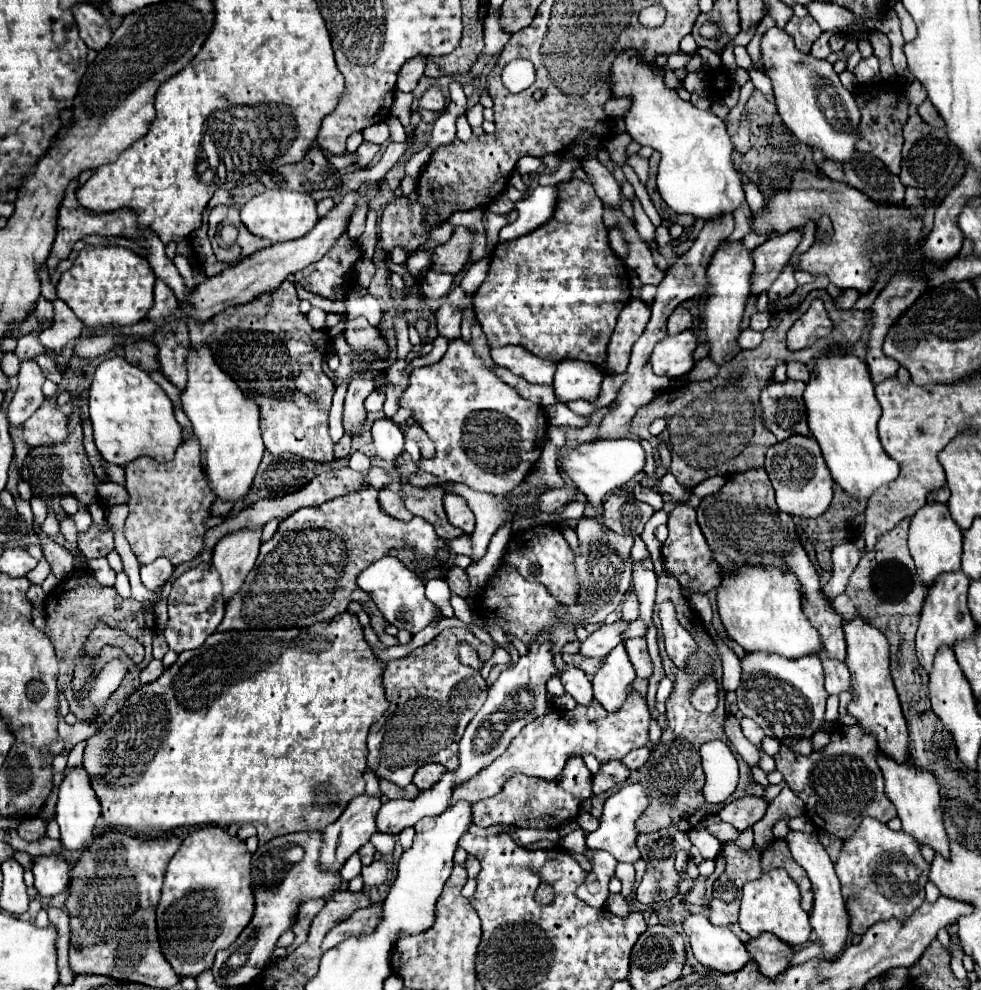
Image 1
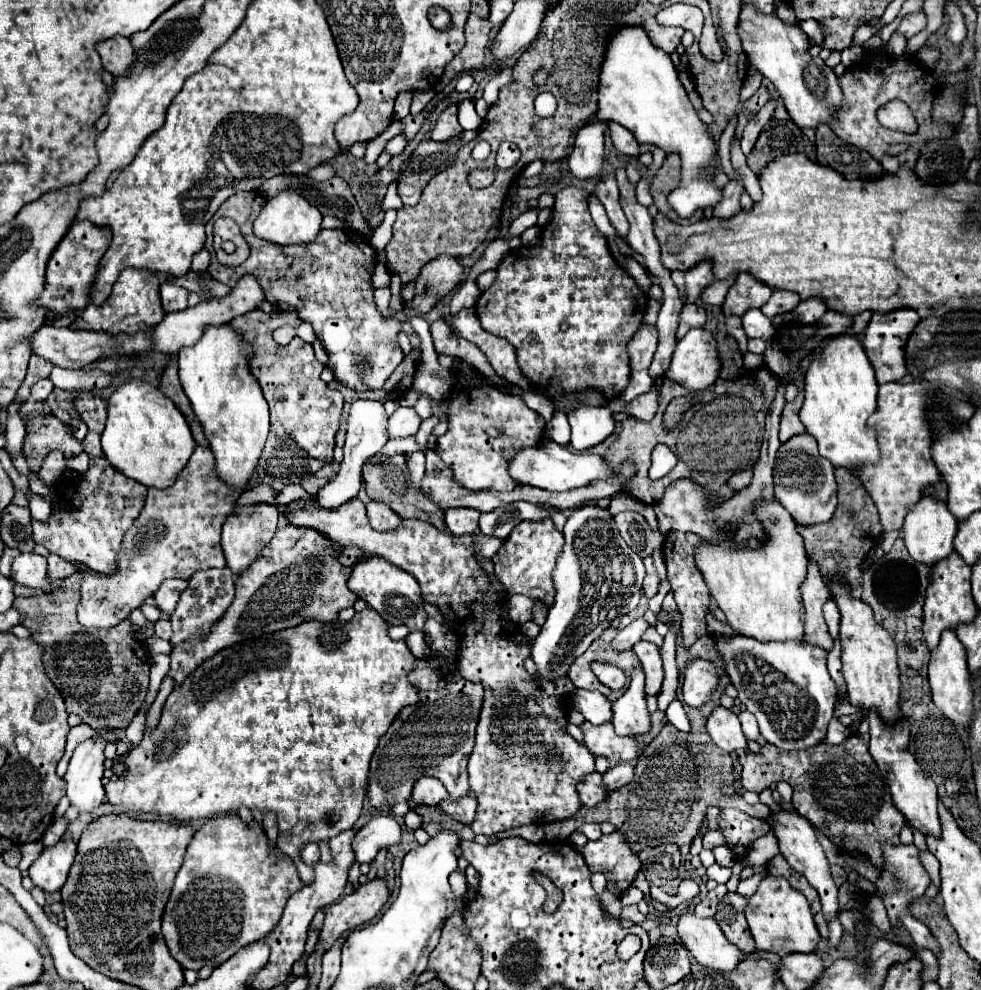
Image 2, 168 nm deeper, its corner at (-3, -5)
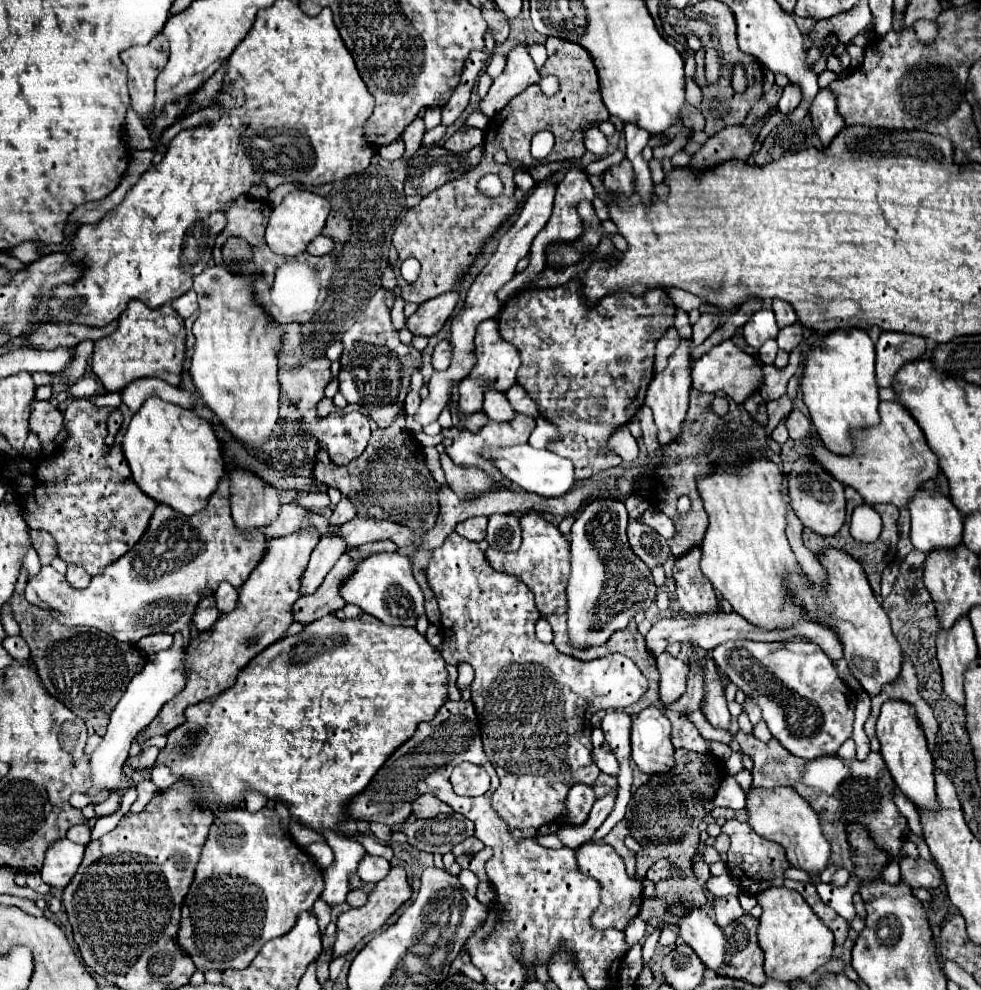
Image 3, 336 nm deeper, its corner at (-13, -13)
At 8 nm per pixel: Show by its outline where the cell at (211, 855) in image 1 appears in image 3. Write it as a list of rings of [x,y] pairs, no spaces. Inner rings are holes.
[[[233,807],[221,811],[211,825],[207,843],[197,863],[195,881],[183,901],[177,943],[193,959],[201,973],[211,969],[245,969],[269,939],[291,931],[297,915],[311,909],[321,891],[323,875],[319,867],[293,841],[293,837],[285,835],[279,825],[279,815],[273,809],[263,807],[259,813],[249,813],[243,807]]]

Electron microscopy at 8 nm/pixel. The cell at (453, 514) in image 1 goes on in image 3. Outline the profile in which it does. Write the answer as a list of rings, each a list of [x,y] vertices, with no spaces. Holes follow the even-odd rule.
[[[473,517],[473,519],[461,521],[455,531],[469,541],[481,541],[481,539],[485,539],[485,529],[487,529],[487,519],[485,517]]]

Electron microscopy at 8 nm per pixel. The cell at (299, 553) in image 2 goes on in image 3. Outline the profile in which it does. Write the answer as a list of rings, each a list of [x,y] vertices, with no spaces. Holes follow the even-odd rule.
[[[303,529],[299,533],[269,539],[265,557],[239,589],[237,609],[221,615],[209,631],[201,631],[195,639],[191,639],[185,657],[187,685],[161,709],[161,713],[145,729],[145,733],[139,735],[139,741],[155,735],[167,735],[169,731],[173,731],[185,721],[183,711],[189,705],[199,703],[203,699],[211,699],[219,695],[221,689],[229,689],[235,683],[235,677],[239,669],[243,669],[243,665],[247,665],[265,647],[285,637],[289,625],[293,623],[291,607],[301,597],[299,583],[305,573],[305,565],[319,539],[321,537],[313,529]]]

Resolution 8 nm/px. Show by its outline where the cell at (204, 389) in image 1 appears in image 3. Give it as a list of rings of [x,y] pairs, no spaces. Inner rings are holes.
[[[207,267],[201,275],[195,275],[193,277],[193,289],[199,297],[199,319],[193,323],[193,335],[195,335],[195,349],[193,349],[193,357],[191,357],[191,367],[189,367],[189,373],[191,373],[191,379],[193,379],[193,385],[201,397],[201,401],[219,417],[219,421],[225,425],[227,431],[231,431],[231,435],[235,439],[239,439],[247,449],[261,449],[273,435],[273,429],[277,425],[277,419],[279,419],[279,385],[277,385],[277,345],[281,345],[281,331],[279,329],[271,329],[269,327],[269,317],[265,313],[265,309],[261,305],[257,305],[253,301],[253,283],[245,277],[245,275],[235,275],[231,273],[229,269],[225,267]]]

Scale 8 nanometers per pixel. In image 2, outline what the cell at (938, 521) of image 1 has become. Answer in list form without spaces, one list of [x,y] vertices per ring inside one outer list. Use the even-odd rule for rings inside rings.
[[[923,495],[907,513],[905,521],[903,521],[903,541],[905,547],[909,551],[911,557],[915,557],[915,561],[923,561],[925,565],[935,565],[937,561],[941,561],[943,557],[947,557],[953,551],[953,539],[957,533],[957,521],[955,517],[949,513],[947,505],[931,495]]]

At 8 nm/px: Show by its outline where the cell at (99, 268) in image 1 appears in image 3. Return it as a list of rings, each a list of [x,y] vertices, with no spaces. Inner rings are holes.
[[[133,299],[121,313],[117,329],[109,337],[95,341],[91,367],[107,391],[121,391],[129,381],[141,377],[159,377],[179,385],[181,363],[185,359],[185,327],[181,325],[177,333],[169,331],[165,325],[167,315],[177,315],[171,305],[151,309]]]

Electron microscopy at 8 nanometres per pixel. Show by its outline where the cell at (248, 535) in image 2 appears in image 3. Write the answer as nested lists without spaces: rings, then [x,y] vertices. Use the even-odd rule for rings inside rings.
[[[241,469],[231,471],[231,481],[231,515],[241,533],[261,531],[277,521],[281,503],[271,485]]]

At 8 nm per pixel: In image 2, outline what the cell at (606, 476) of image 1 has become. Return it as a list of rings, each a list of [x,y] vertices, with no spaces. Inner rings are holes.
[[[543,441],[535,449],[517,451],[509,461],[509,473],[521,485],[531,485],[547,491],[565,491],[565,485],[589,485],[597,479],[607,477],[607,467],[605,459],[599,455],[577,455],[575,451],[569,451],[553,441]]]

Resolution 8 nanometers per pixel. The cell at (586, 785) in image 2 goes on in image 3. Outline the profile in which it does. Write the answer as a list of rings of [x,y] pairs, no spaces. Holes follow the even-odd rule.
[[[573,785],[567,795],[567,817],[565,821],[581,825],[587,821],[589,811],[595,803],[595,793],[591,785]]]

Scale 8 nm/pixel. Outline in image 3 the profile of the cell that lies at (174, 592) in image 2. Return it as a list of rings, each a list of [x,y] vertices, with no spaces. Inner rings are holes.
[[[209,595],[209,597],[203,597],[197,605],[197,613],[193,615],[193,625],[203,631],[203,629],[209,629],[213,627],[213,623],[219,619],[221,613],[217,613],[217,607],[215,607],[215,599]]]

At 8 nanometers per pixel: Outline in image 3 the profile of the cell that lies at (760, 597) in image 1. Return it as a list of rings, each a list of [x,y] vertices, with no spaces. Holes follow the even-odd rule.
[[[759,459],[759,461],[751,461],[749,465],[745,465],[743,469],[739,471],[733,471],[733,469],[727,469],[727,471],[715,471],[711,473],[709,477],[699,477],[699,493],[701,493],[701,499],[705,503],[705,511],[709,515],[709,527],[707,527],[707,533],[703,537],[703,543],[701,543],[701,549],[703,549],[703,557],[701,557],[701,571],[703,575],[713,583],[713,587],[731,603],[733,611],[739,613],[741,617],[745,617],[749,623],[761,627],[761,629],[767,629],[767,631],[785,631],[785,629],[791,629],[793,625],[801,623],[803,619],[807,619],[805,615],[805,609],[801,603],[795,601],[795,595],[791,593],[789,589],[789,577],[797,573],[797,559],[789,547],[789,541],[787,541],[787,535],[785,535],[785,527],[787,527],[787,503],[785,503],[785,497],[781,493],[781,483],[783,483],[785,475],[783,471],[769,459]]]

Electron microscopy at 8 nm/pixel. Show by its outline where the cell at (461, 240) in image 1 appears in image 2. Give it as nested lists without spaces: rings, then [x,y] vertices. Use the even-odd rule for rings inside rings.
[[[437,257],[427,263],[417,281],[415,281],[415,297],[405,303],[407,309],[417,311],[417,315],[429,313],[451,289],[459,285],[463,277],[463,267],[455,257]]]

